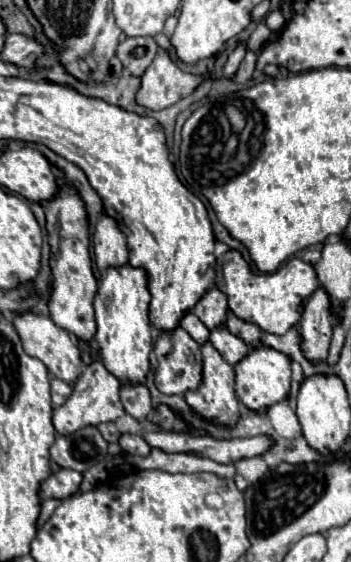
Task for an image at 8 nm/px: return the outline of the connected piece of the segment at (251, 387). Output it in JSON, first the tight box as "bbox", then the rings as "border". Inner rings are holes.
{"bbox":[235,346,291,412],"border":[[[257,346],[253,348],[237,366],[235,366],[235,392],[237,398],[253,412],[265,412],[273,404],[285,400],[291,390],[291,360],[269,348],[269,346]]]}

